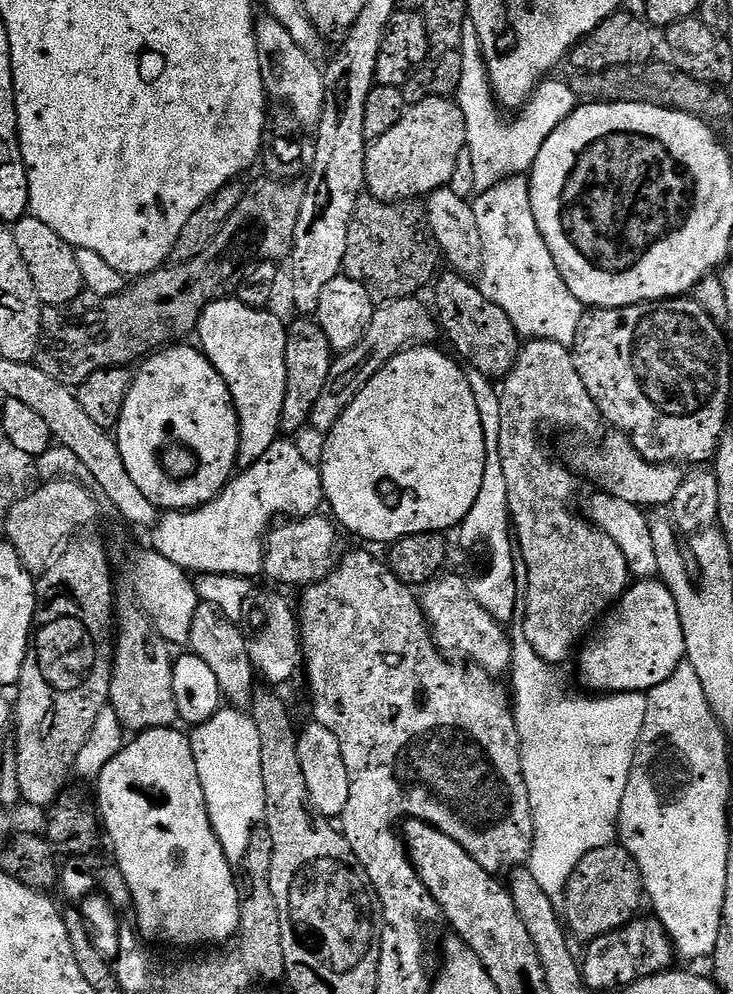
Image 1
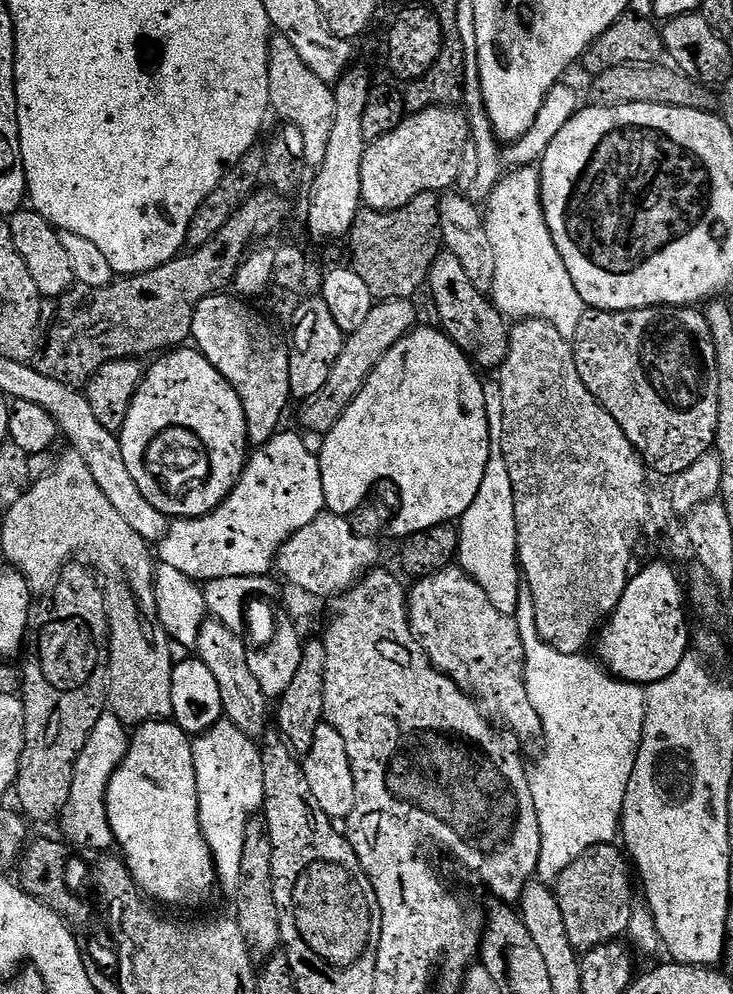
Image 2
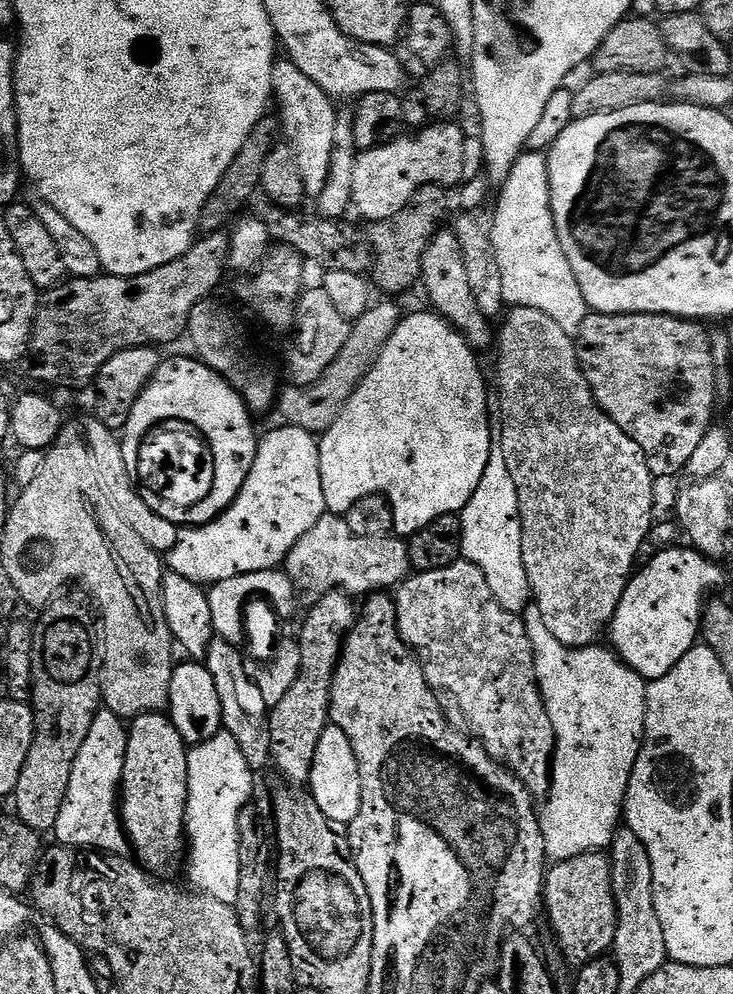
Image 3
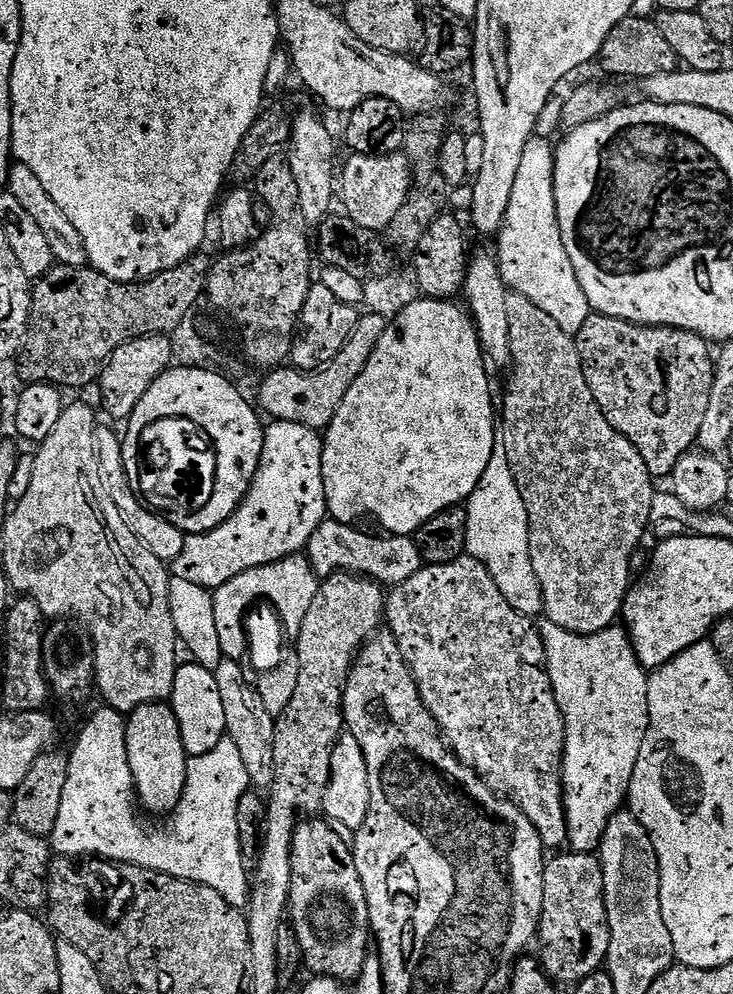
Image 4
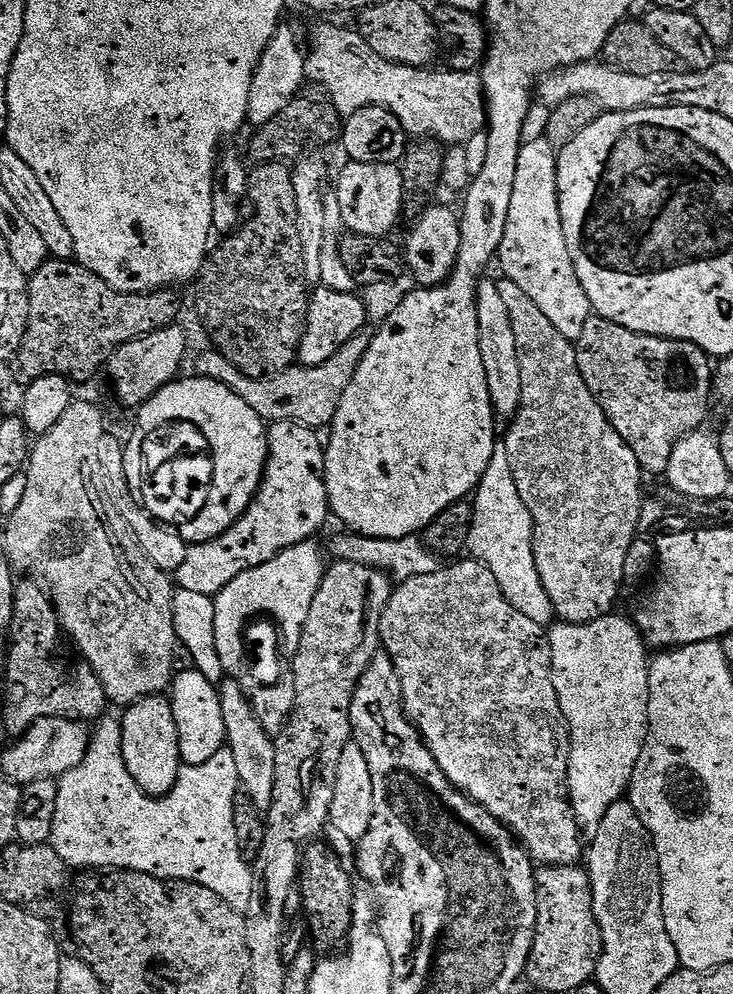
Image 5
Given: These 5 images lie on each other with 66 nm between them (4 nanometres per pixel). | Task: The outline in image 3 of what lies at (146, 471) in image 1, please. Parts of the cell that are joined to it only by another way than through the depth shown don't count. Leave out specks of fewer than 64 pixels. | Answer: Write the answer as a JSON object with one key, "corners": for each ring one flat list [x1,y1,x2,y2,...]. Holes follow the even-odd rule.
{"corners":[[189,356,161,359,154,378,144,387,138,402,134,402,134,410,122,430,122,454,129,472,136,460,136,444,140,436,144,436,148,424,156,424,156,420,164,420,164,416,179,416,201,424,204,432,208,432,208,440,212,440,212,448,216,448,216,488,212,488,210,498,186,518,189,525,195,526,209,524,230,507,234,498,238,498,246,474,250,474,250,466,254,466,258,431,252,425,254,416,243,396,203,360]]}

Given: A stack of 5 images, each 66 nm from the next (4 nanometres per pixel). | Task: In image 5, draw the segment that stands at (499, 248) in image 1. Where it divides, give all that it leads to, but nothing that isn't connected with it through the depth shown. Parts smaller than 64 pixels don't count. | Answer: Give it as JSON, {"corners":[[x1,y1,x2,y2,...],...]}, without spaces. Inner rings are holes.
{"corners":[[537,138,525,139,520,145,520,153,518,154,518,174,514,174,514,198,510,201,510,214,506,218,506,234,502,238,502,246,498,253,498,268,502,273,503,279,514,282,514,286,520,287,526,295,538,305,538,310,542,310,542,314,546,314,546,318,550,318,550,322,554,322,554,330,558,330,558,334,562,334,567,340,575,341,582,338,582,330,586,326,586,322,594,315,590,298,586,298,586,290,582,290,582,282,578,282,578,274,574,270,574,262,570,258,570,250,566,250,566,234,562,234,562,214,560,213,560,203,558,202,558,182,556,181,556,157,558,150,549,140]]}

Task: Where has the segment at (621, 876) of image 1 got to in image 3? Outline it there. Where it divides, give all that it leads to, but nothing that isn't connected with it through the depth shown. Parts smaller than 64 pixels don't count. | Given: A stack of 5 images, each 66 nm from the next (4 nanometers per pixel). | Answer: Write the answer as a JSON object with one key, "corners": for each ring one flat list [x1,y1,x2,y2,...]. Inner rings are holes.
{"corners":[[598,851,553,863,544,878,542,908,548,911,552,932,570,963,583,966,601,959,611,949,618,922,611,859]]}

